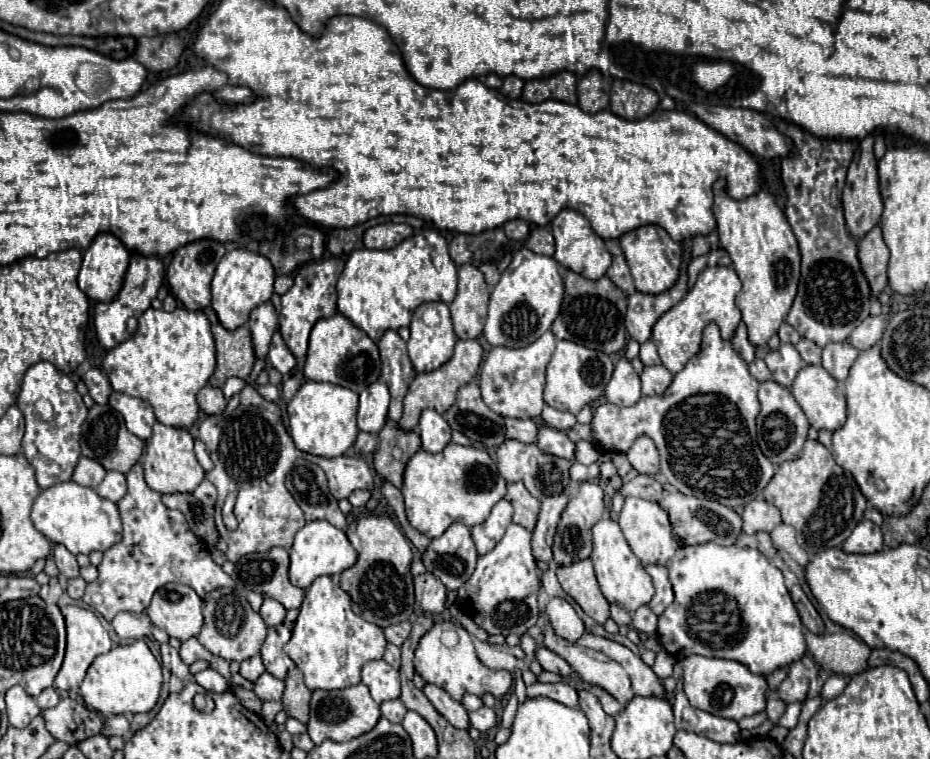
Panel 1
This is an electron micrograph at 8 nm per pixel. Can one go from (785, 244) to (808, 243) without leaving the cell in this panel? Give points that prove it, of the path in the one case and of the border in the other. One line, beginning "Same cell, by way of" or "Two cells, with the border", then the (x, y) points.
Two cells, with the border (784, 210), (793, 234), (797, 239), (801, 255), (801, 277), (798, 292), (791, 311), (785, 318), (785, 323)

